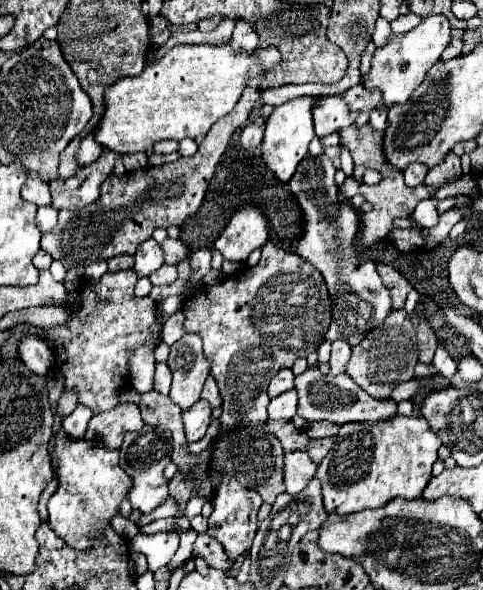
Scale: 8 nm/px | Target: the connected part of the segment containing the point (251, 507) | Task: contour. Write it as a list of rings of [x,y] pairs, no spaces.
[[[223,479],[219,491],[215,493],[213,499],[213,513],[209,515],[209,529],[207,533],[217,539],[227,557],[233,561],[237,559],[245,549],[251,547],[253,537],[257,533],[257,511],[261,507],[261,495],[255,493],[253,489],[243,489],[239,483],[235,483],[235,479]]]

